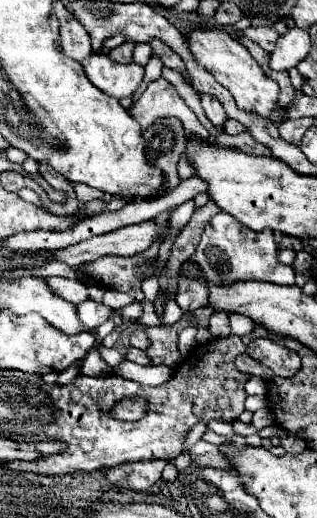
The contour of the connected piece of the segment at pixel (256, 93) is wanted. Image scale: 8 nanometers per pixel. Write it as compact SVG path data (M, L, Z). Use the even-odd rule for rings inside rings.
M194 29L190 35L186 35L186 39L196 61L232 93L238 109L248 113L254 111L256 115L270 119L274 125L286 121L286 109L278 105L278 85L262 71L262 67L256 63L250 51L246 51L236 39L218 29Z

